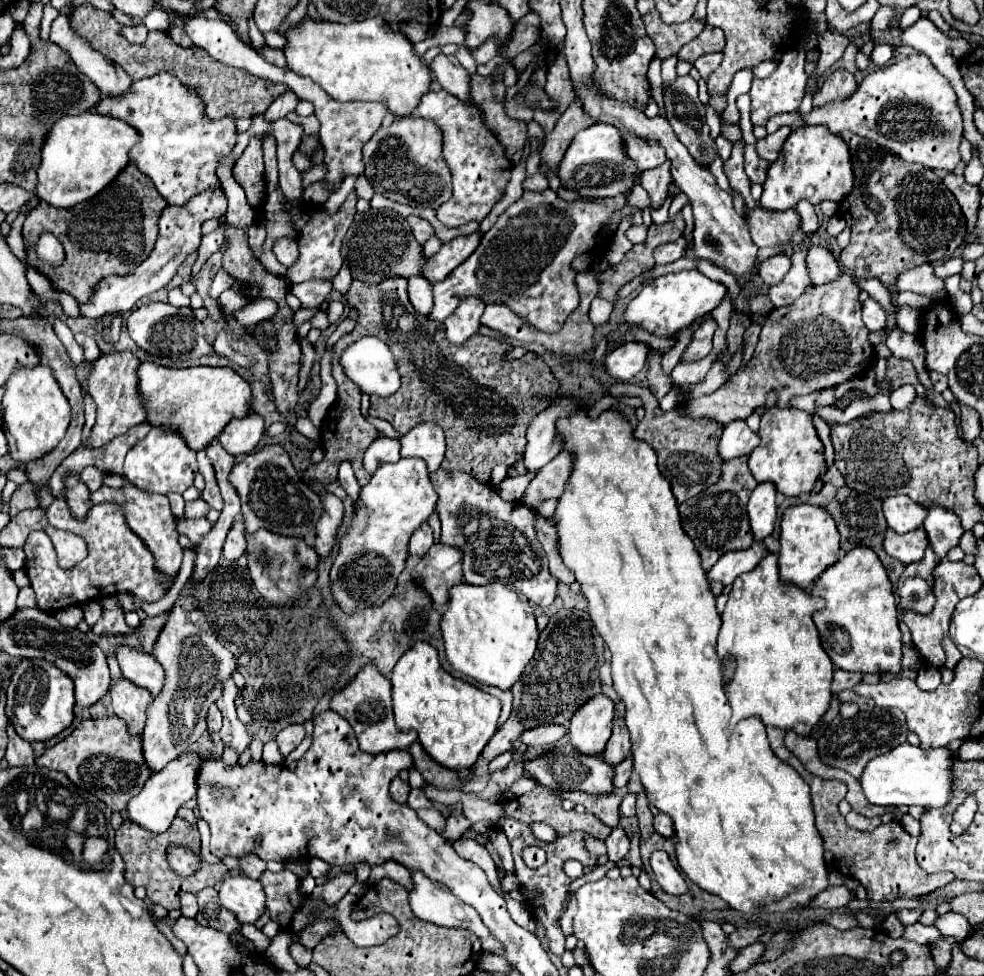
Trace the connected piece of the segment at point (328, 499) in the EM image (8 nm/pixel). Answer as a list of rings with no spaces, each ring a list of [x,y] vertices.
[[[322,494],[320,498],[324,502],[324,514],[316,524],[314,550],[318,552],[318,556],[328,558],[336,544],[336,532],[344,520],[344,506],[342,506],[342,500],[336,498],[334,494]]]

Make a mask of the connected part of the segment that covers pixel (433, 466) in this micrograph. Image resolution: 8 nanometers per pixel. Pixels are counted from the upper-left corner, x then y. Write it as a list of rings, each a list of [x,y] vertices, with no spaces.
[[[418,424],[400,438],[402,456],[422,458],[430,472],[436,472],[446,450],[444,432],[436,424]]]

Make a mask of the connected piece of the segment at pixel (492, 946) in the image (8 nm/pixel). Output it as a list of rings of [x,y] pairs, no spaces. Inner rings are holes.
[[[410,870],[410,878],[412,878],[412,890],[408,892],[408,898],[410,898],[410,908],[418,918],[422,918],[426,922],[432,922],[432,924],[438,924],[438,926],[448,926],[448,928],[450,926],[462,926],[462,928],[468,928],[482,940],[484,950],[490,950],[490,952],[494,952],[498,956],[504,954],[502,946],[494,940],[494,936],[482,924],[480,914],[470,904],[464,904],[458,896],[452,896],[452,892],[448,892],[448,888],[444,888],[444,884],[436,884],[434,880],[428,880],[428,876],[424,876],[424,872],[412,872]]]

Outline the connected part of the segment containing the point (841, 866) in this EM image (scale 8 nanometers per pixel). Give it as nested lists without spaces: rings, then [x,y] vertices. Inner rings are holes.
[[[766,726],[768,732],[768,740],[770,746],[774,750],[774,754],[790,764],[802,778],[804,782],[808,782],[810,786],[810,796],[812,796],[812,806],[814,806],[814,816],[816,816],[816,828],[824,840],[824,850],[830,850],[834,854],[834,866],[842,876],[852,876],[856,878],[868,892],[870,900],[880,902],[880,900],[896,900],[896,898],[920,898],[926,896],[950,882],[954,882],[956,878],[950,872],[942,872],[942,874],[928,874],[924,872],[918,862],[916,862],[916,838],[912,838],[900,822],[892,822],[892,824],[882,824],[872,832],[858,832],[854,828],[848,828],[846,822],[842,820],[842,814],[838,812],[838,802],[846,796],[848,788],[846,784],[838,782],[838,780],[822,780],[814,774],[808,774],[808,770],[802,766],[802,762],[798,758],[794,758],[794,754],[784,746],[784,734],[786,730],[776,728],[776,726]],[[896,836],[896,844],[888,846],[888,840]]]

